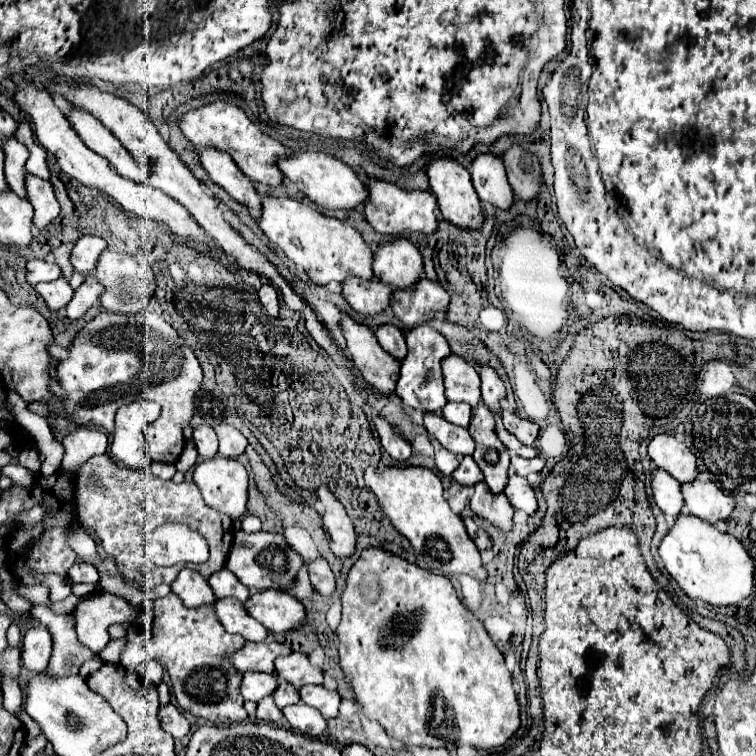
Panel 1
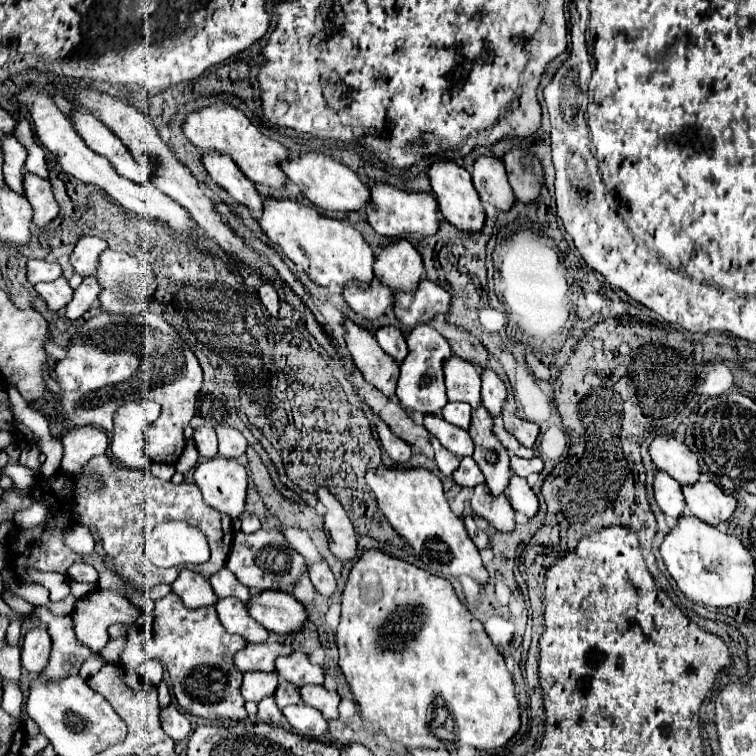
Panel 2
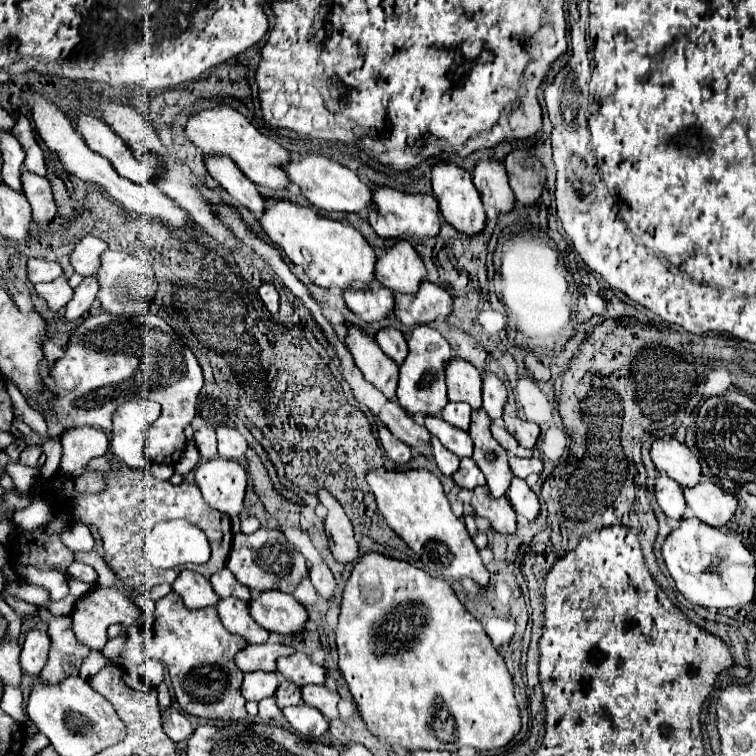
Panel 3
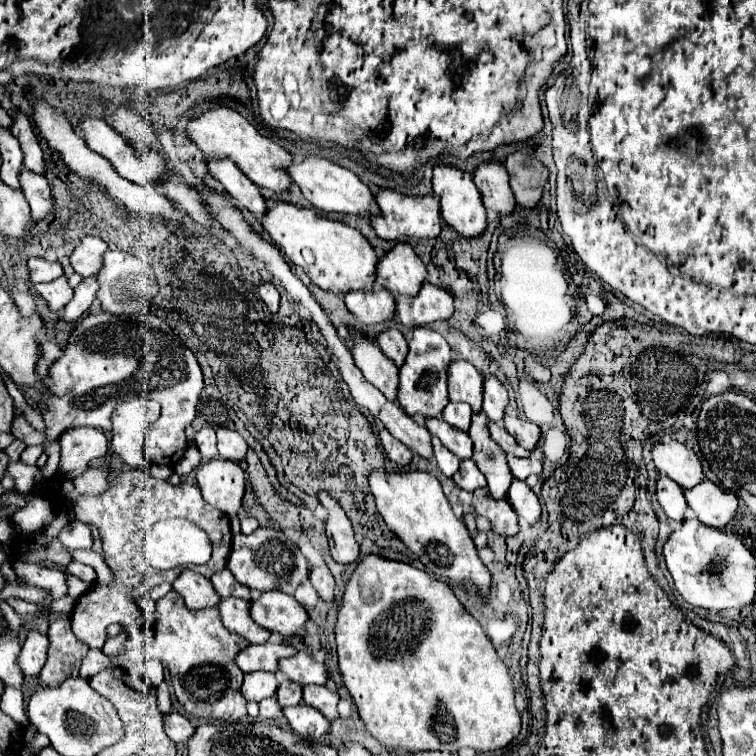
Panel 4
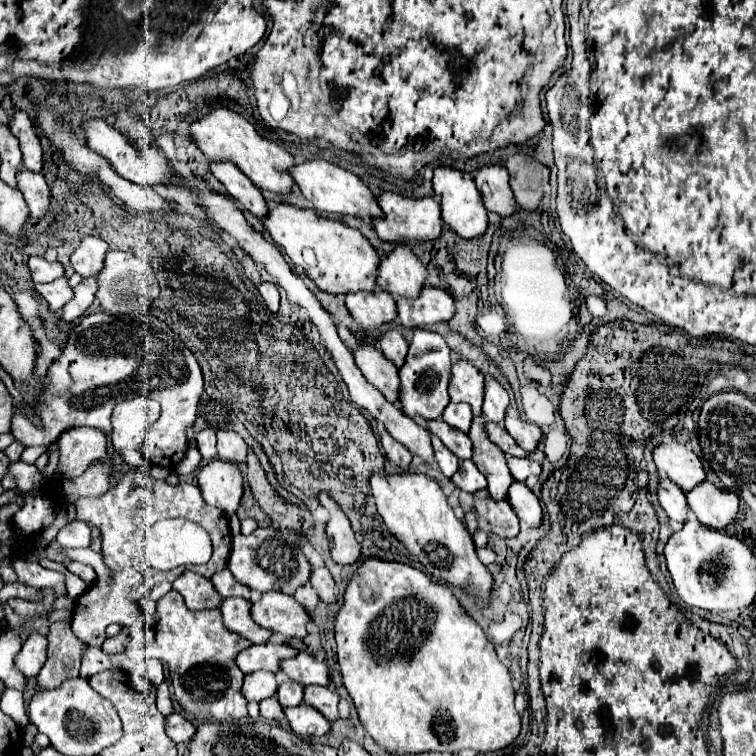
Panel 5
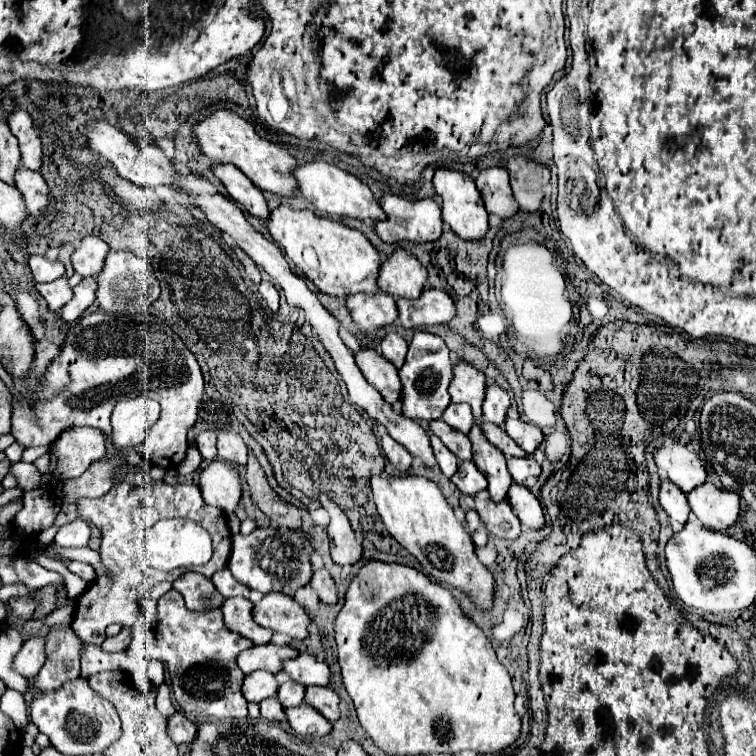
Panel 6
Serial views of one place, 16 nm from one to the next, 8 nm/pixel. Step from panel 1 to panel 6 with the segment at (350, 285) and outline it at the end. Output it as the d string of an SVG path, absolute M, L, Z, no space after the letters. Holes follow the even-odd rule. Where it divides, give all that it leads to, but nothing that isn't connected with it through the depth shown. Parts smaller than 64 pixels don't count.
M376 292L376 296L348 296L346 306L350 310L352 320L356 322L358 330L366 336L380 336L378 332L390 326L398 318L398 308L392 296L384 292Z

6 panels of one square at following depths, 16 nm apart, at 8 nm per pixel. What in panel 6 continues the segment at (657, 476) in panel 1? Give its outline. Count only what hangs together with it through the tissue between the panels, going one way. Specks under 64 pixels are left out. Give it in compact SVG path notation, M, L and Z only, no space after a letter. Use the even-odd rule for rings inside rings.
M662 480L660 504L666 510L666 514L670 516L674 532L680 532L688 520L688 514L690 514L690 504L688 504L686 494L680 492L680 488L676 488L676 484L672 484L670 480Z

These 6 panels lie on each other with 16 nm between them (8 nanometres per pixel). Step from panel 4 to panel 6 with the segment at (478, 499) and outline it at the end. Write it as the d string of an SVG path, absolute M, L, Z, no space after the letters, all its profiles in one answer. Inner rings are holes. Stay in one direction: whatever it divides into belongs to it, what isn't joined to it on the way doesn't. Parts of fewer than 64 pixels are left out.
M488 490L478 492L474 496L474 502L476 502L476 512L480 520L486 524L492 536L504 538L504 540L516 540L520 536L520 520L516 518L508 502L492 504Z

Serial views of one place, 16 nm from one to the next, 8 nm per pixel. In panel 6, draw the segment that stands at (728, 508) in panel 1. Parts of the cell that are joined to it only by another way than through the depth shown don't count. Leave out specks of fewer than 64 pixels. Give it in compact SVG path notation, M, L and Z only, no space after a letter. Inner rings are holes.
M710 482L694 488L694 492L688 494L688 502L696 518L710 530L728 530L740 514L738 492L720 490Z

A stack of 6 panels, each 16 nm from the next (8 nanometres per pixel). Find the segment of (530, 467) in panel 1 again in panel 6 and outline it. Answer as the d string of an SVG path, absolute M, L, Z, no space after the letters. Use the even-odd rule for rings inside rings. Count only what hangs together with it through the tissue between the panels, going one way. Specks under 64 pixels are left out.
M508 458L508 470L514 478L514 482L524 482L528 476L538 476L538 464L534 458Z

